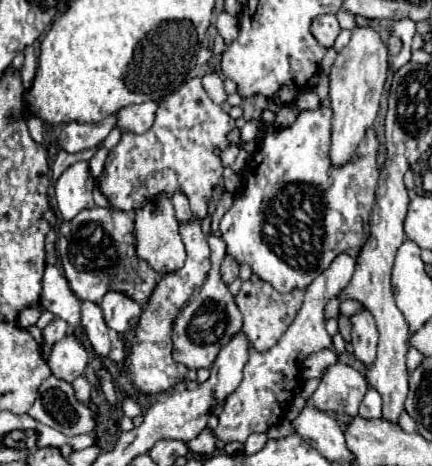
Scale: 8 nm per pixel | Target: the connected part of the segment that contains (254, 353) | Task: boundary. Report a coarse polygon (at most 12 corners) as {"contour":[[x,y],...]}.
{"contour":[[339,254],[267,352],[249,346],[243,382],[225,400],[225,444],[285,416],[307,356],[331,348],[325,306],[355,260]]}

